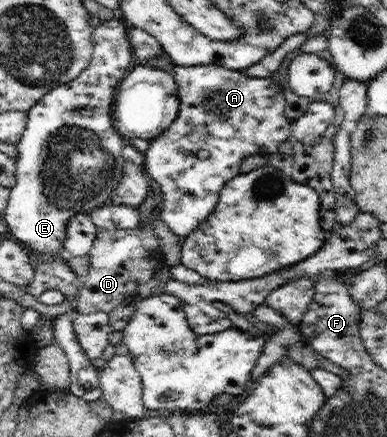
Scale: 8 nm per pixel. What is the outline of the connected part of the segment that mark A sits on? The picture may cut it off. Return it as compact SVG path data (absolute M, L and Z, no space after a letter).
M204 64L177 66L174 69L180 100L178 115L157 138L149 140L148 149L144 152L145 170L158 183L163 193L162 221L179 236L188 236L214 211L220 190L224 188L226 181L241 173L240 165L247 156L276 153L280 143L290 139L304 146L314 146L321 140L336 115L335 107L322 97L312 100L298 118L290 119L285 112L286 98L283 88L270 76L249 77L240 70L221 66Z

